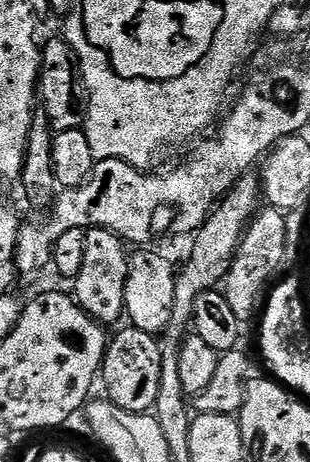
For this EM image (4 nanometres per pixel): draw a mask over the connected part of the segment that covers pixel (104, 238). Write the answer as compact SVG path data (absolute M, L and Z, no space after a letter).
M109 229L87 230L86 259L82 259L82 271L74 278L76 293L74 300L86 310L95 321L111 327L119 317L125 316L126 279L128 278L129 246Z

